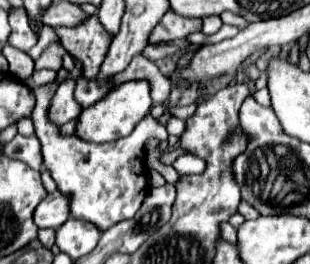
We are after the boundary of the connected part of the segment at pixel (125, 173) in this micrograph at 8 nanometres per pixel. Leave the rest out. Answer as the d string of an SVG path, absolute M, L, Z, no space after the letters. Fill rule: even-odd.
M58 80L48 82L46 86L40 86L34 90L36 106L32 110L32 122L36 136L42 144L42 156L44 166L58 184L58 190L70 198L70 216L74 220L92 222L98 230L108 230L110 226L118 224L120 220L132 218L138 208L142 206L146 194L148 194L148 174L146 172L146 142L150 138L166 140L166 128L152 118L150 114L142 118L142 122L134 128L134 132L126 138L120 138L112 144L94 144L94 142L82 142L76 134L64 136L60 134L60 128L48 120L48 106L52 102L52 96L58 88Z

